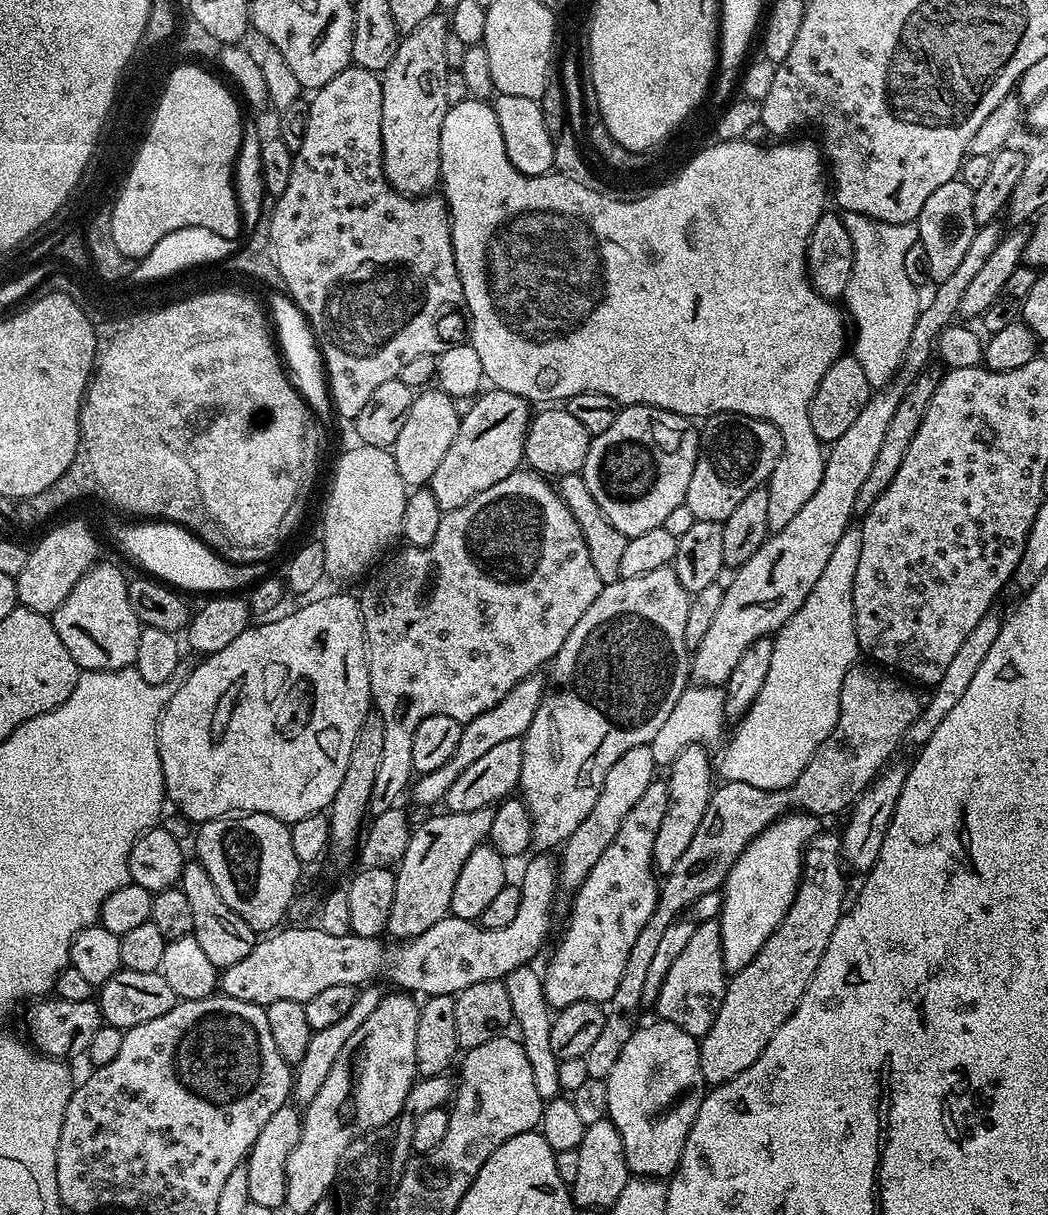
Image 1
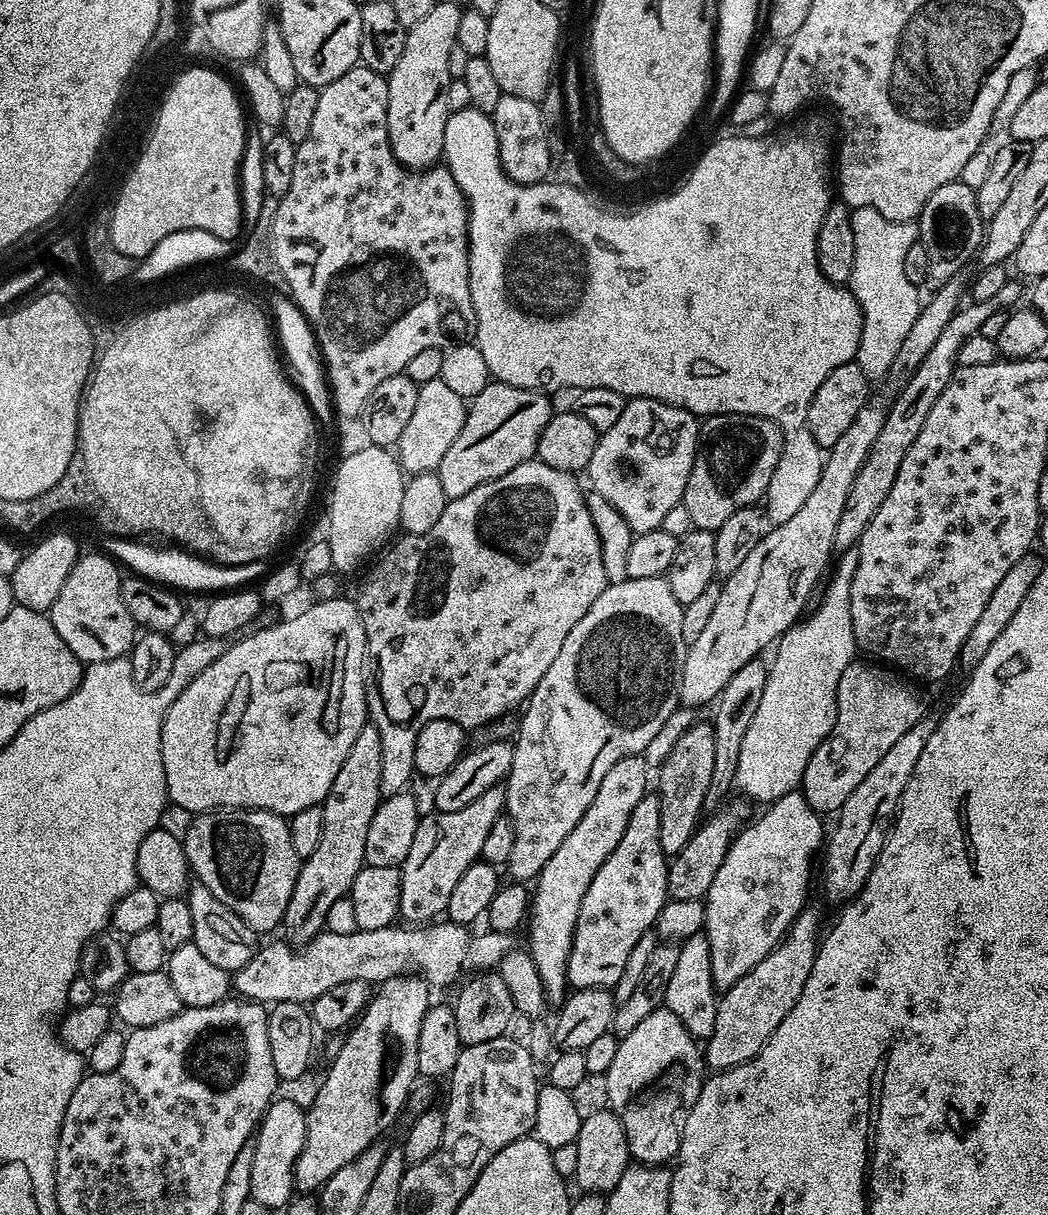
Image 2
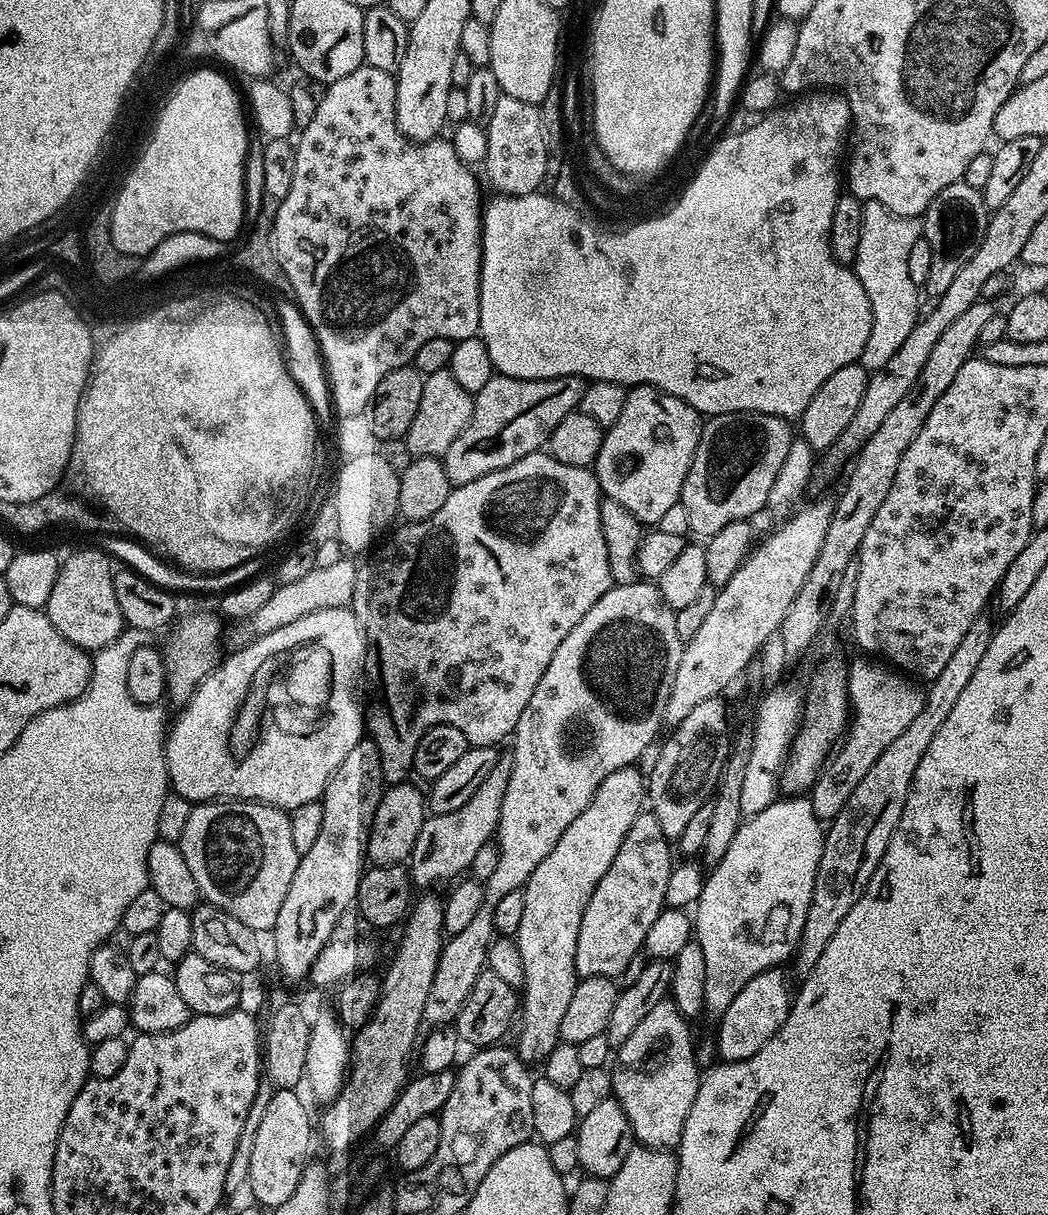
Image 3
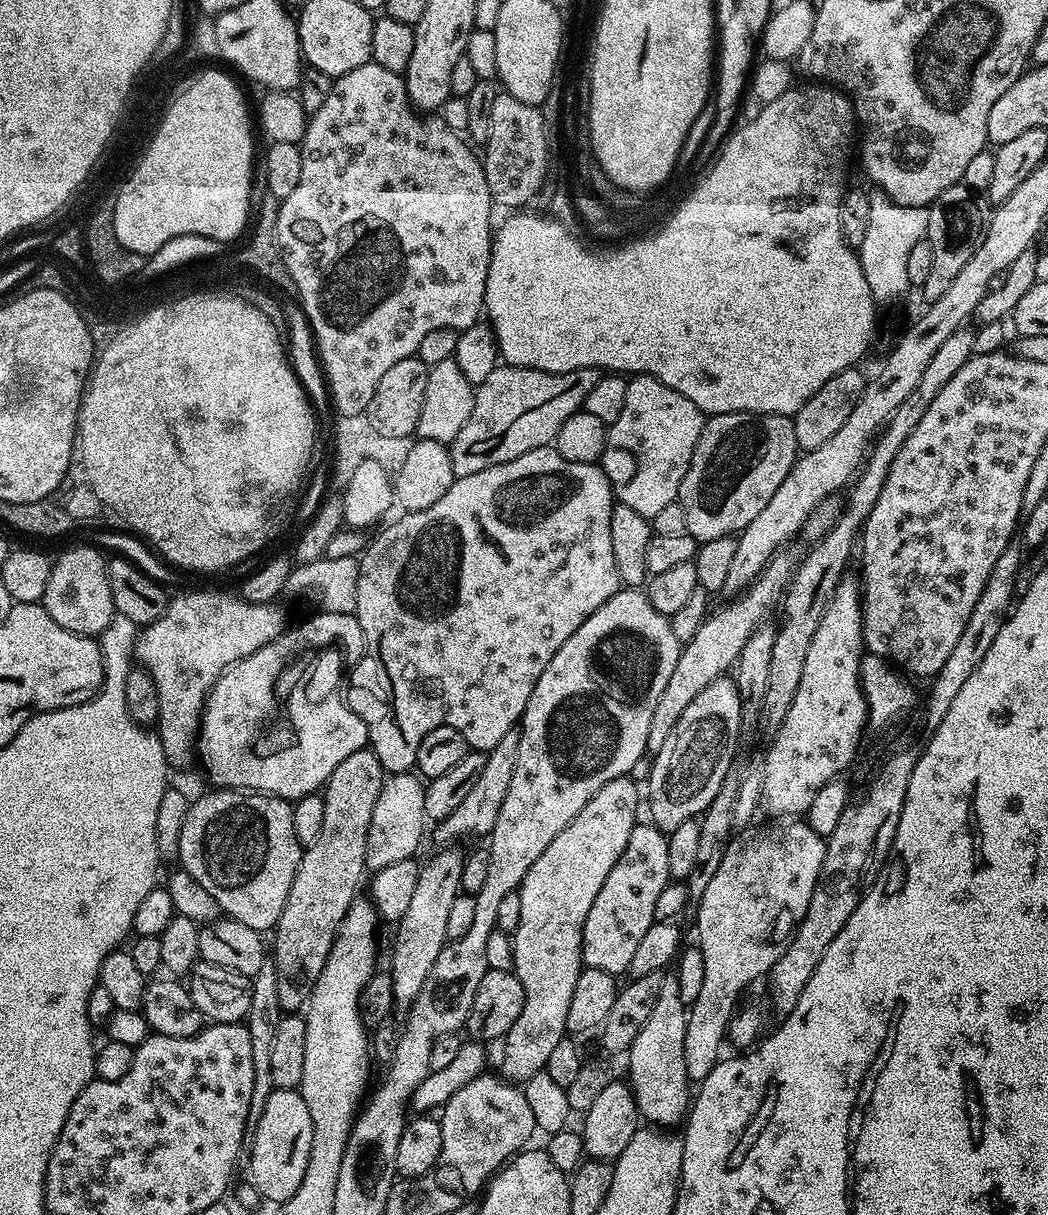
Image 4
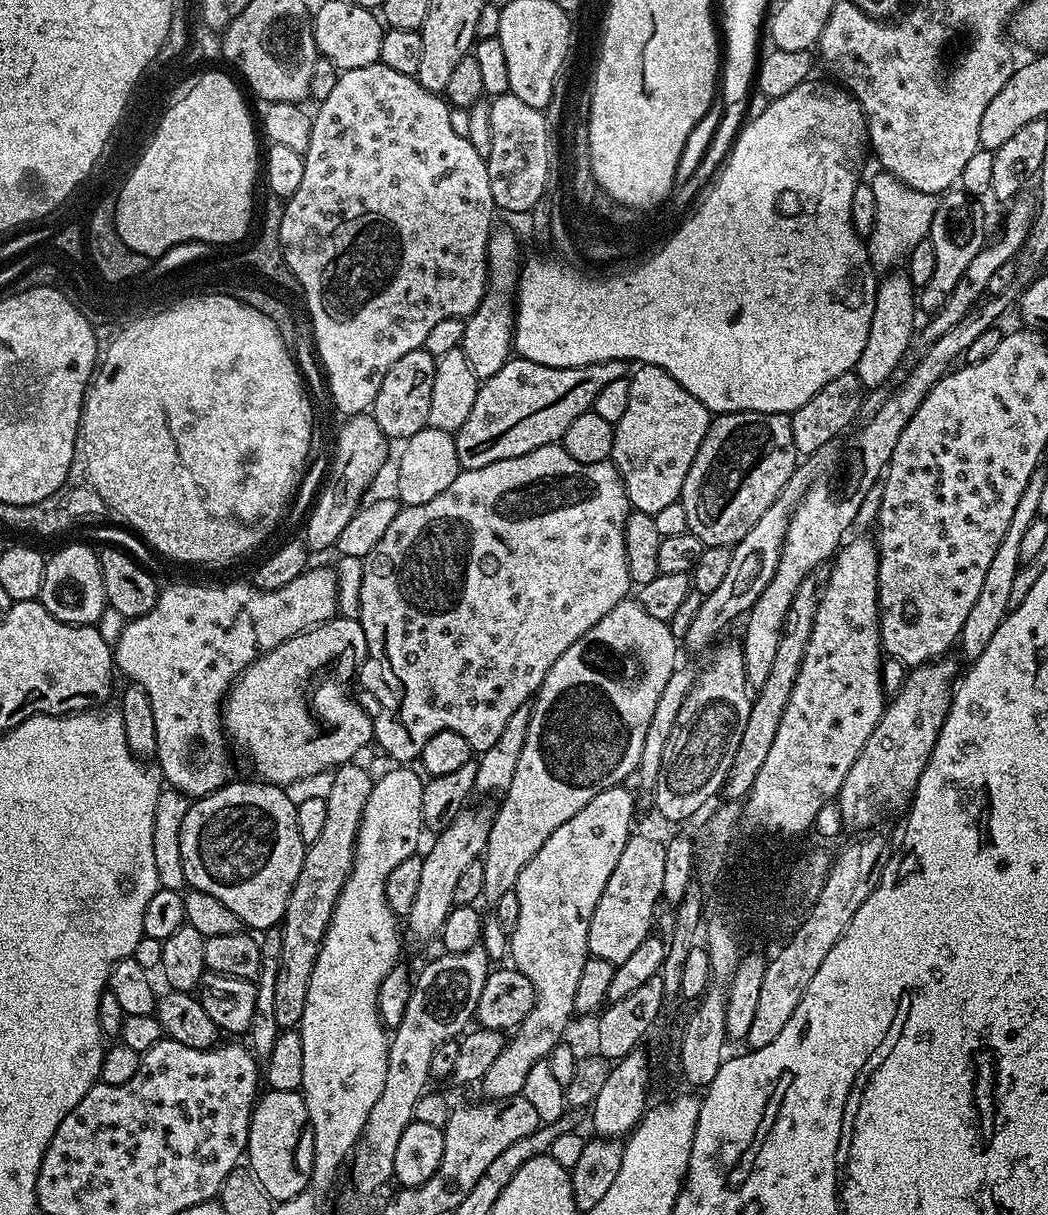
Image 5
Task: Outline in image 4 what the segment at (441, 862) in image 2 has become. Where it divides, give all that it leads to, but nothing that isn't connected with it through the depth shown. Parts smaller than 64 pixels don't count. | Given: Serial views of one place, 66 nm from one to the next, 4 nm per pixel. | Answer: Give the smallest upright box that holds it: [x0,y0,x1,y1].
[435,730,520,846]

